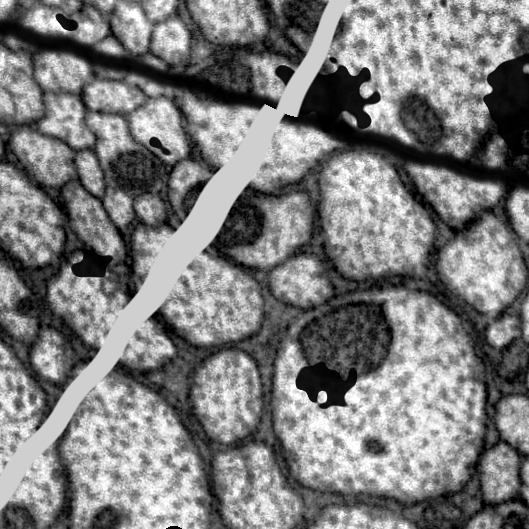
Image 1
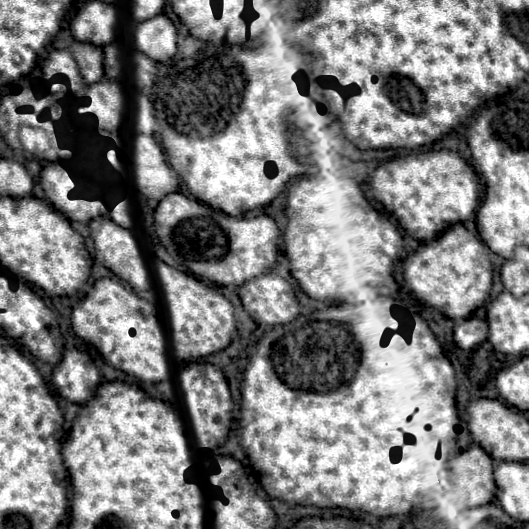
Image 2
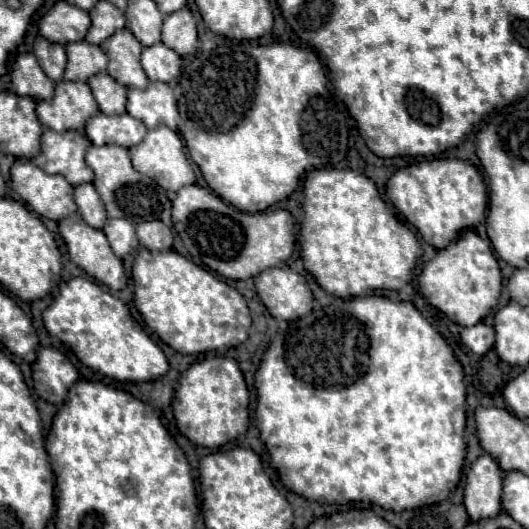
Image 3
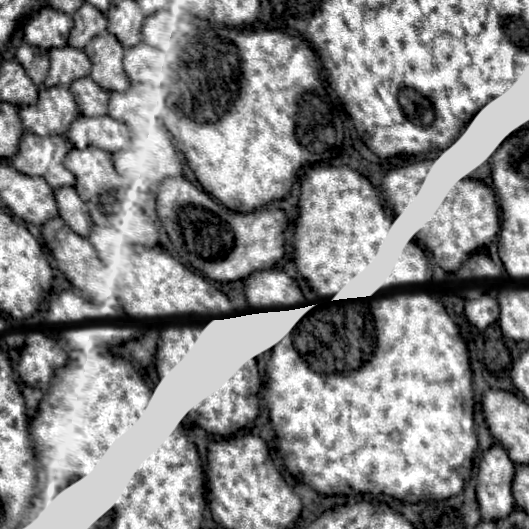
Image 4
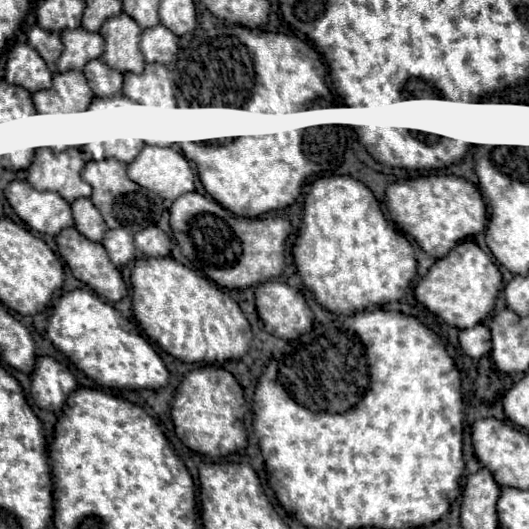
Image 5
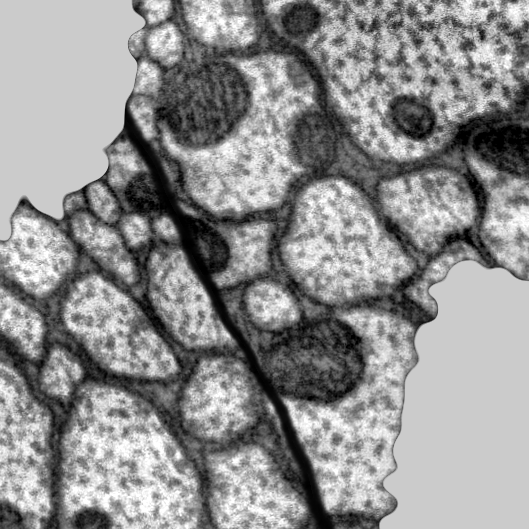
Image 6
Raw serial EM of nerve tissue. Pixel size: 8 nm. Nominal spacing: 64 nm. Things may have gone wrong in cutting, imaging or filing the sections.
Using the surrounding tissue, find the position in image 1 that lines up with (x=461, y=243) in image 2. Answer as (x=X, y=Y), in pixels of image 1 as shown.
(x=490, y=233)

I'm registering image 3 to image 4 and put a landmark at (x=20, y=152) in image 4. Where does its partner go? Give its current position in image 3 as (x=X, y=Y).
(x=37, y=151)

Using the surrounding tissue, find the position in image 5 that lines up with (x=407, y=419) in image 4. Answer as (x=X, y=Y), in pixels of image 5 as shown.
(x=397, y=452)

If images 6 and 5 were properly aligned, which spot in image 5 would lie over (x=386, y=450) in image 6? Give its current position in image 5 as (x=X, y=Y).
(x=401, y=460)

